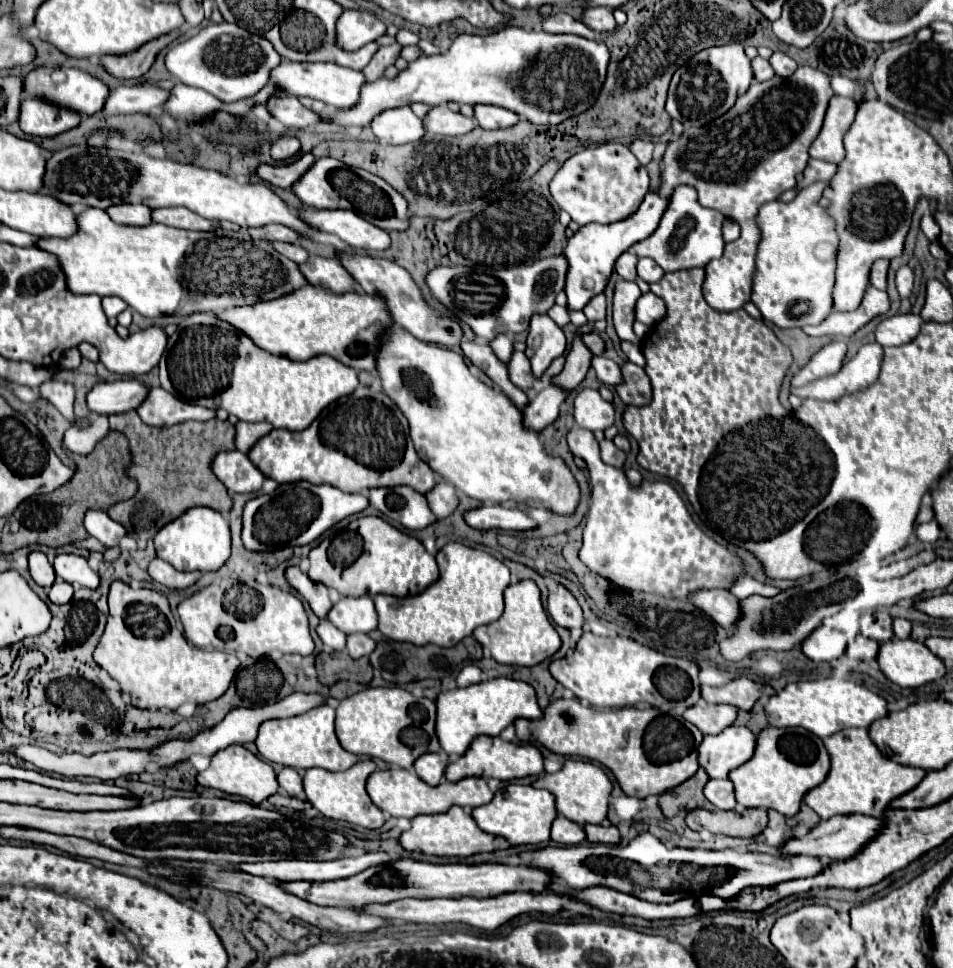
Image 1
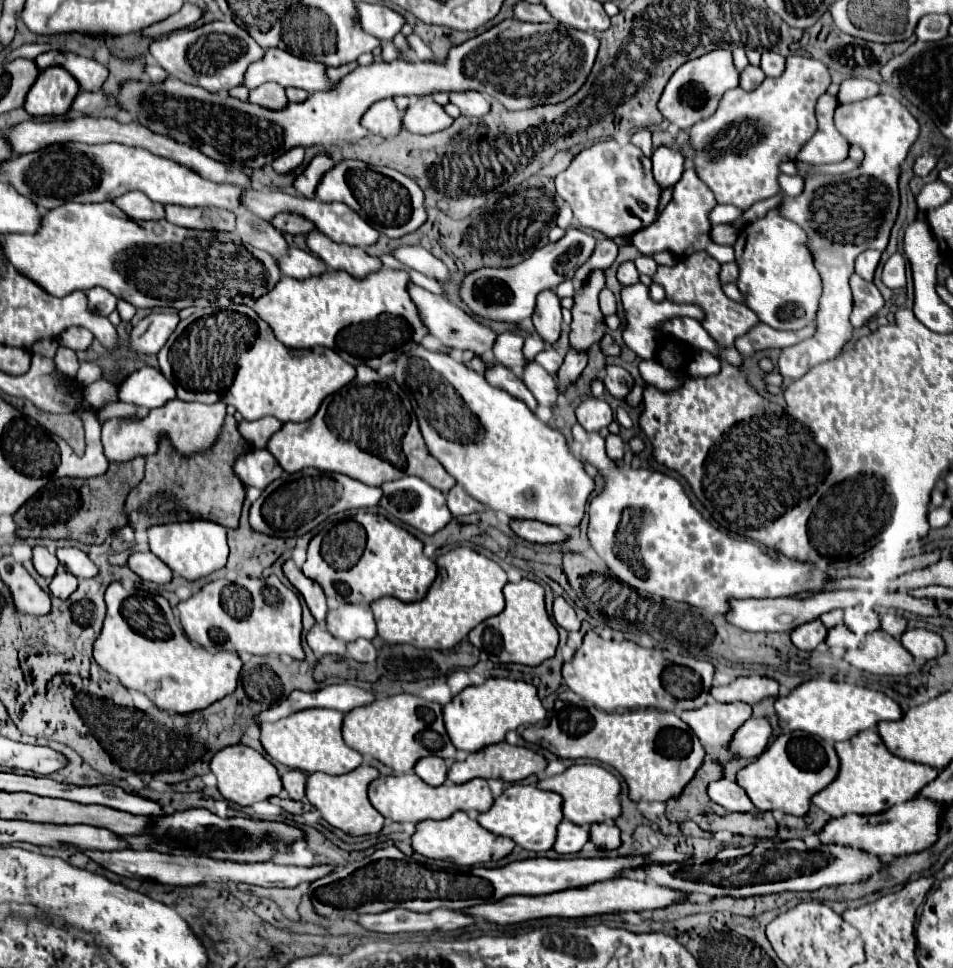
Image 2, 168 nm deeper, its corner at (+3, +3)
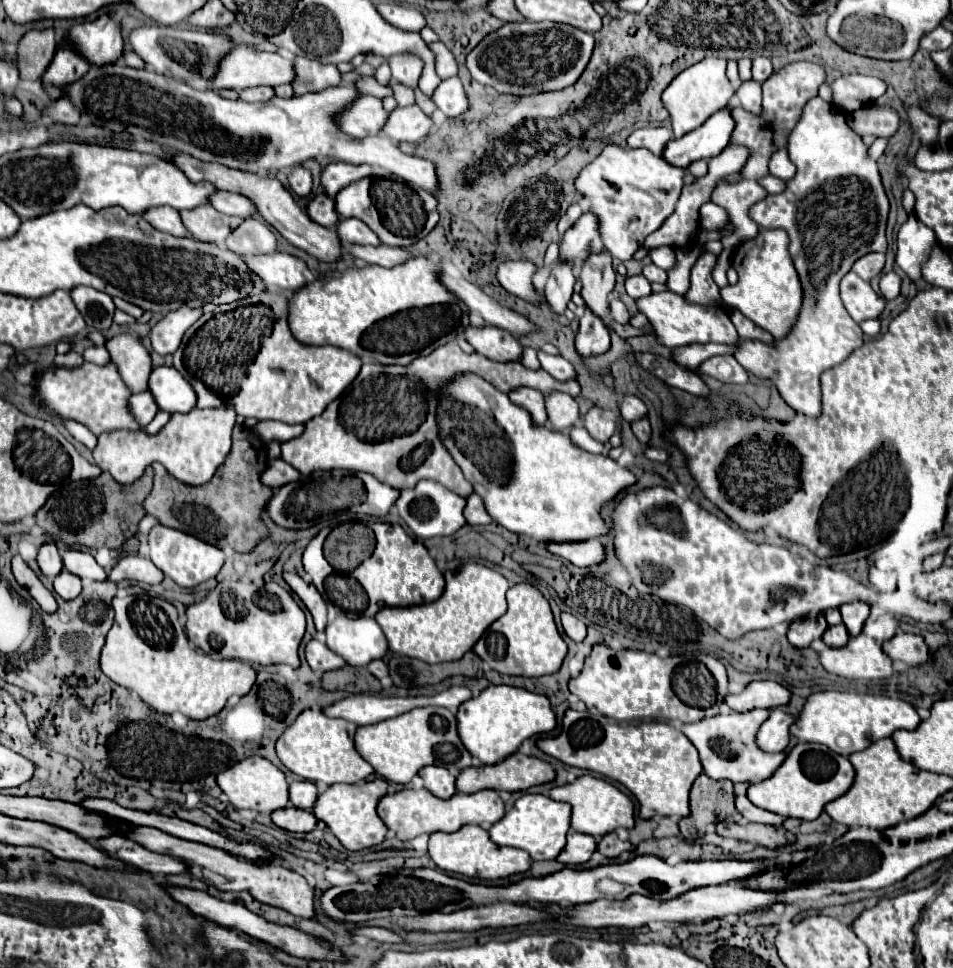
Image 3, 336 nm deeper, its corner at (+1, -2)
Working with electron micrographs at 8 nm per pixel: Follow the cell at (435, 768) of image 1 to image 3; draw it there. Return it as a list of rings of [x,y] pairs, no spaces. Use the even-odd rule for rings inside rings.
[[[425,766],[419,770],[419,776],[425,782],[425,788],[437,798],[451,798],[455,794],[455,776],[443,766]]]

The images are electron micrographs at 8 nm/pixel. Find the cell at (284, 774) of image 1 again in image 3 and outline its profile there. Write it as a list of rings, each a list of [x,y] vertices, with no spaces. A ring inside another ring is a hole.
[[[293,782],[289,786],[289,800],[295,808],[301,808],[301,810],[311,810],[315,806],[315,800],[317,800],[319,792],[317,792],[317,786],[313,782]]]

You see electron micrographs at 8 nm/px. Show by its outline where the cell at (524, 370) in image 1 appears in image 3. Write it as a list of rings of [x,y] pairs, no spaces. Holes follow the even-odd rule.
[[[551,392],[545,398],[545,404],[547,404],[547,414],[549,414],[549,422],[551,422],[553,430],[563,432],[579,420],[579,406],[577,406],[575,398],[571,398],[569,394]]]

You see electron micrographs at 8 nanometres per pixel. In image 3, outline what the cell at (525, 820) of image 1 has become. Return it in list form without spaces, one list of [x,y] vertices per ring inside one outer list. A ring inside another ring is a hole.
[[[525,794],[513,804],[513,808],[503,816],[503,820],[491,826],[489,836],[499,846],[511,846],[529,852],[533,860],[555,860],[565,846],[569,820],[571,820],[569,804],[555,802],[543,794]]]

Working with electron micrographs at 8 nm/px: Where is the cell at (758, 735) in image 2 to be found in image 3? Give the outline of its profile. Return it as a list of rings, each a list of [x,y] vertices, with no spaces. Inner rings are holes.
[[[771,710],[771,716],[757,732],[759,748],[765,752],[783,752],[789,744],[789,728],[797,720],[797,716],[787,714],[783,710]]]

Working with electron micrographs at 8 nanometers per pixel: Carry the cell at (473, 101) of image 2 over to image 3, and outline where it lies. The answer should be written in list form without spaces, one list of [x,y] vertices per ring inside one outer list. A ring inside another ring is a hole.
[[[457,76],[443,80],[443,82],[439,84],[439,88],[435,88],[435,92],[433,92],[433,102],[435,102],[437,108],[439,108],[445,116],[449,116],[449,118],[461,116],[461,114],[469,108],[465,90],[463,90],[461,80],[459,80]]]

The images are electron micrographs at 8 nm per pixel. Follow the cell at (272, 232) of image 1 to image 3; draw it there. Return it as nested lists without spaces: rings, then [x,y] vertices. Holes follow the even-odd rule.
[[[327,194],[315,196],[315,198],[307,204],[307,214],[309,214],[311,220],[315,220],[317,224],[321,224],[321,226],[325,226],[325,228],[333,226],[333,224],[339,220],[339,216],[337,216],[337,212],[335,212],[335,200],[329,198]]]

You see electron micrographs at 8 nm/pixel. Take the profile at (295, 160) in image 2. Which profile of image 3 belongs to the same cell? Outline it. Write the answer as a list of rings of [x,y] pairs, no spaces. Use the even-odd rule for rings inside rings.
[[[297,166],[293,170],[293,174],[289,176],[289,186],[291,190],[299,196],[299,198],[309,198],[311,190],[313,190],[313,178],[311,178],[311,172],[303,166]]]

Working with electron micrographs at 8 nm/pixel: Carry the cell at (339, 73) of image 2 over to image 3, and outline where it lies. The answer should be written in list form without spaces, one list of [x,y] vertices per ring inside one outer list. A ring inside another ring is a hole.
[[[295,56],[295,96],[303,96],[307,92],[319,92],[329,86],[339,86],[341,84],[341,74],[335,66],[331,64],[321,64],[315,60],[307,60],[301,56]]]

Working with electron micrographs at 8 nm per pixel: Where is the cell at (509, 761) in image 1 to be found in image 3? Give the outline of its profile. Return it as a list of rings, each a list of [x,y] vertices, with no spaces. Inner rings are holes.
[[[515,752],[513,756],[501,760],[499,764],[463,770],[457,778],[457,790],[463,794],[473,794],[485,788],[517,792],[553,780],[555,780],[555,770],[551,764]]]

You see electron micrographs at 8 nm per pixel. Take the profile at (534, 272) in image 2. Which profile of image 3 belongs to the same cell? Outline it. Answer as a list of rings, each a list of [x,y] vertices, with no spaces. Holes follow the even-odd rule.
[[[585,212],[565,232],[559,260],[567,260],[579,266],[589,254],[595,254],[601,250],[603,250],[603,240],[599,236],[599,222],[595,220],[595,216],[589,216],[589,212]]]

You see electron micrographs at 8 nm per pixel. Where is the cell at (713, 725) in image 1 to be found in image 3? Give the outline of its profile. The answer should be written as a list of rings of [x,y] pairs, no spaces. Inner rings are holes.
[[[751,710],[745,714],[719,714],[713,718],[703,718],[693,724],[683,724],[681,732],[691,740],[691,744],[699,750],[703,772],[713,780],[731,780],[733,784],[755,784],[773,776],[773,772],[783,764],[787,758],[785,752],[769,754],[763,752],[757,742],[755,734],[759,726],[767,720],[769,710]]]

